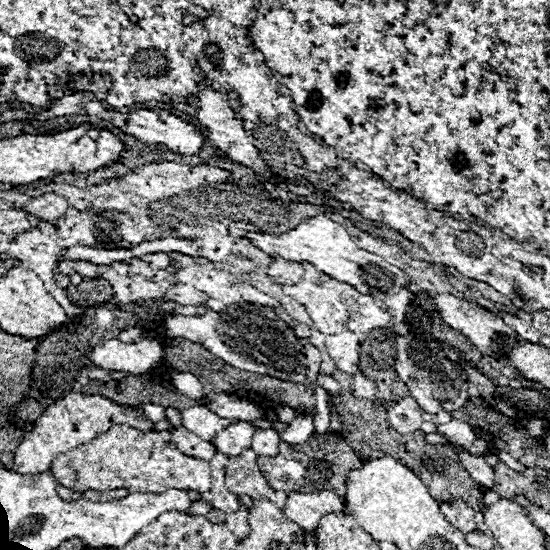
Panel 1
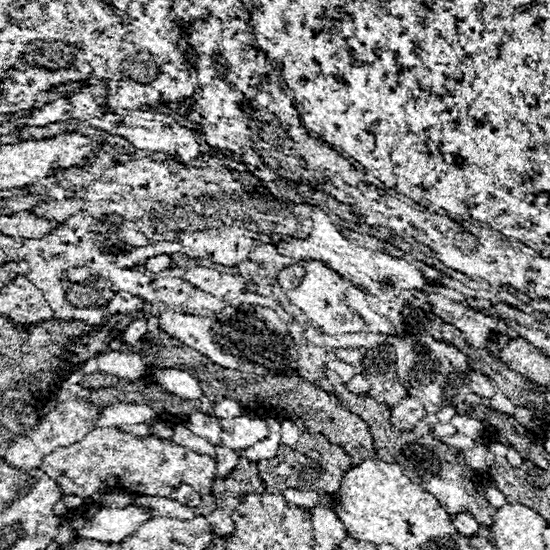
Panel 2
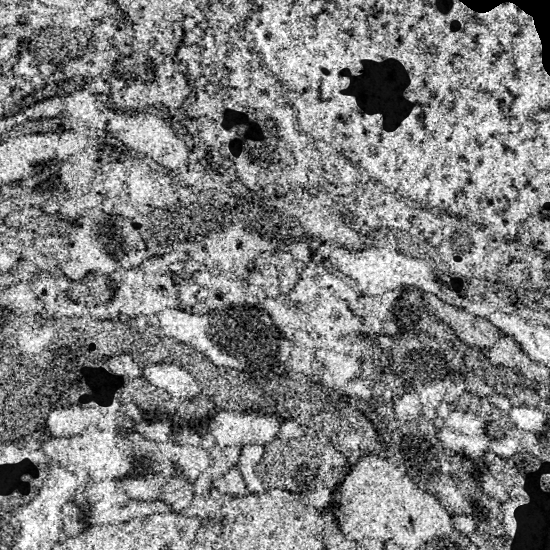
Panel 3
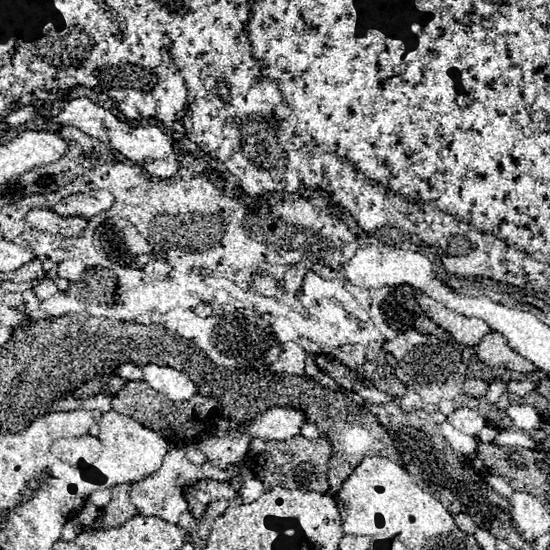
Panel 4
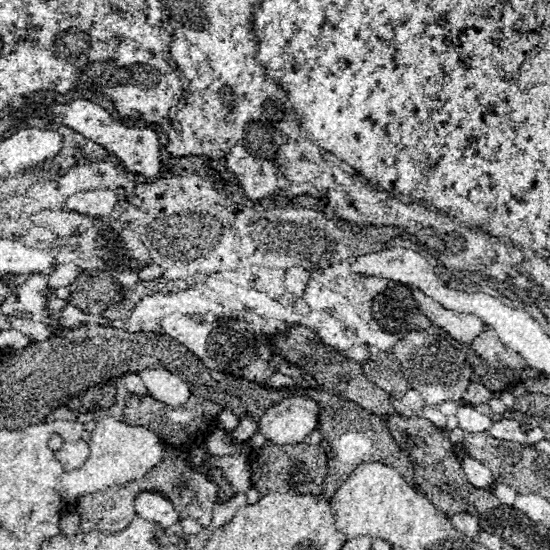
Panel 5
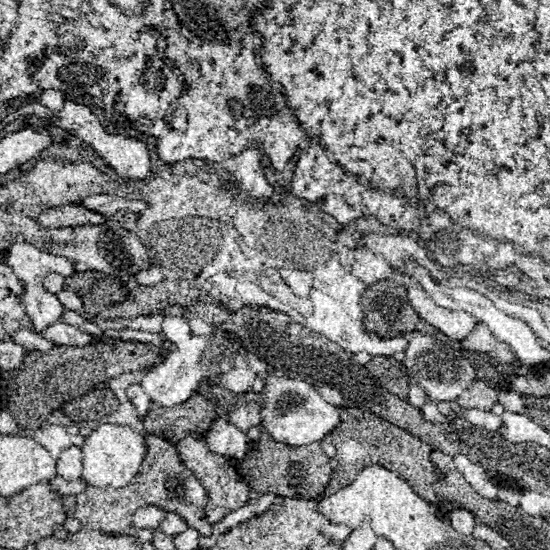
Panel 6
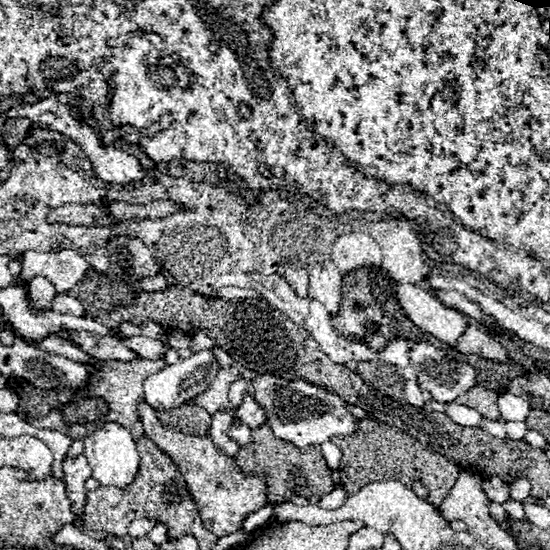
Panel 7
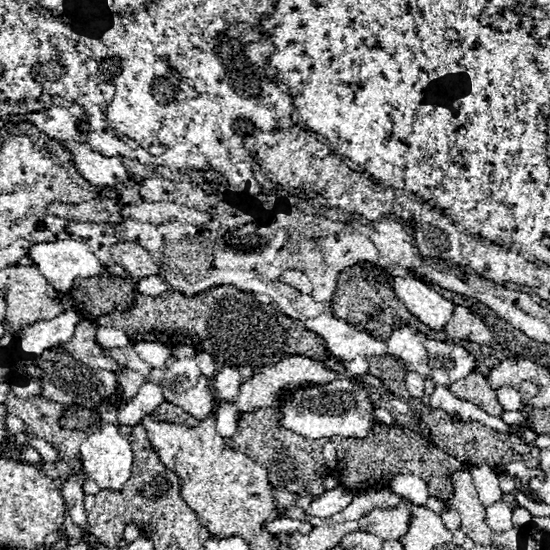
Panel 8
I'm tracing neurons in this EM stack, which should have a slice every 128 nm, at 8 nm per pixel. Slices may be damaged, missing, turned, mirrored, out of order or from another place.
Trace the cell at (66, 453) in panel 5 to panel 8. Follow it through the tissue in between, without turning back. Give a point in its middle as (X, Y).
(74, 496)

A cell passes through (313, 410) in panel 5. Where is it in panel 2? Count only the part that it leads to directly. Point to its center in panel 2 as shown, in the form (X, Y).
(243, 432)

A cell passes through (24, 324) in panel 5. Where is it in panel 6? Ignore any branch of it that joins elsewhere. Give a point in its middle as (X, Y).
(59, 333)

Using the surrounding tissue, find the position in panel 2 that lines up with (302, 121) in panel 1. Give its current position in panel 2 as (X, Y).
(305, 119)

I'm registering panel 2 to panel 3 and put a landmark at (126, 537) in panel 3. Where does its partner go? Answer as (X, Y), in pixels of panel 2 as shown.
(124, 540)

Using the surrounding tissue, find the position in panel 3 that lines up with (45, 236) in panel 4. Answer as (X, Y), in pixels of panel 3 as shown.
(45, 238)

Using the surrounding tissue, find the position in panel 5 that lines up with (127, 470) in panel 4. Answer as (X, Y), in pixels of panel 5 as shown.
(125, 469)

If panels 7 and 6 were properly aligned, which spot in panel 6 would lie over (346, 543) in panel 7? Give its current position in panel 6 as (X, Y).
(341, 543)

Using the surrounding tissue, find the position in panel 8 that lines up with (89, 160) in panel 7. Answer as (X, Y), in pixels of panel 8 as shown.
(87, 158)

